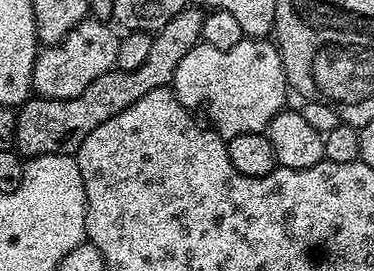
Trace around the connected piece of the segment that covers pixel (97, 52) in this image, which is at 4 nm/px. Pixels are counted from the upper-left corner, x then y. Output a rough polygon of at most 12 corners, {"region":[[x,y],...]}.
{"region":[[84,18],[44,47],[33,69],[38,98],[79,96],[116,67],[118,31]]}

